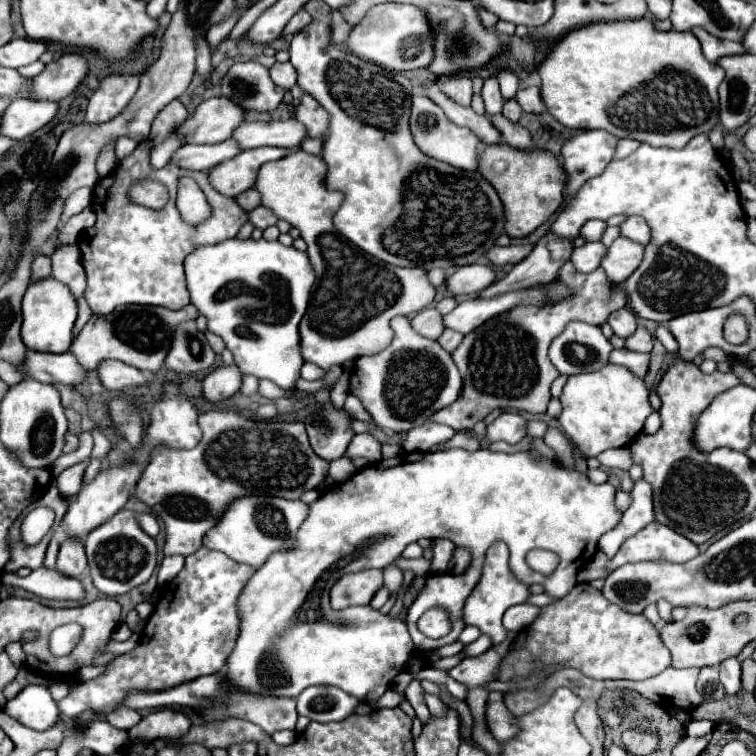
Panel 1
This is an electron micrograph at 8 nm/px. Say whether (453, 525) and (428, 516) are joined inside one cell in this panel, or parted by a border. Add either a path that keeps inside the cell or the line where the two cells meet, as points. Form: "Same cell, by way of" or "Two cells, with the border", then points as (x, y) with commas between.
Same cell, by way of (445, 511), (437, 503)

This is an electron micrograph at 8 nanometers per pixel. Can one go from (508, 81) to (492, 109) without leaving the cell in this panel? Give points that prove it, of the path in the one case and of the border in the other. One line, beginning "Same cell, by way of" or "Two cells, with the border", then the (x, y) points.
Two cells, with the border (496, 77), (498, 79), (500, 85), (500, 92), (503, 96), (504, 101)

